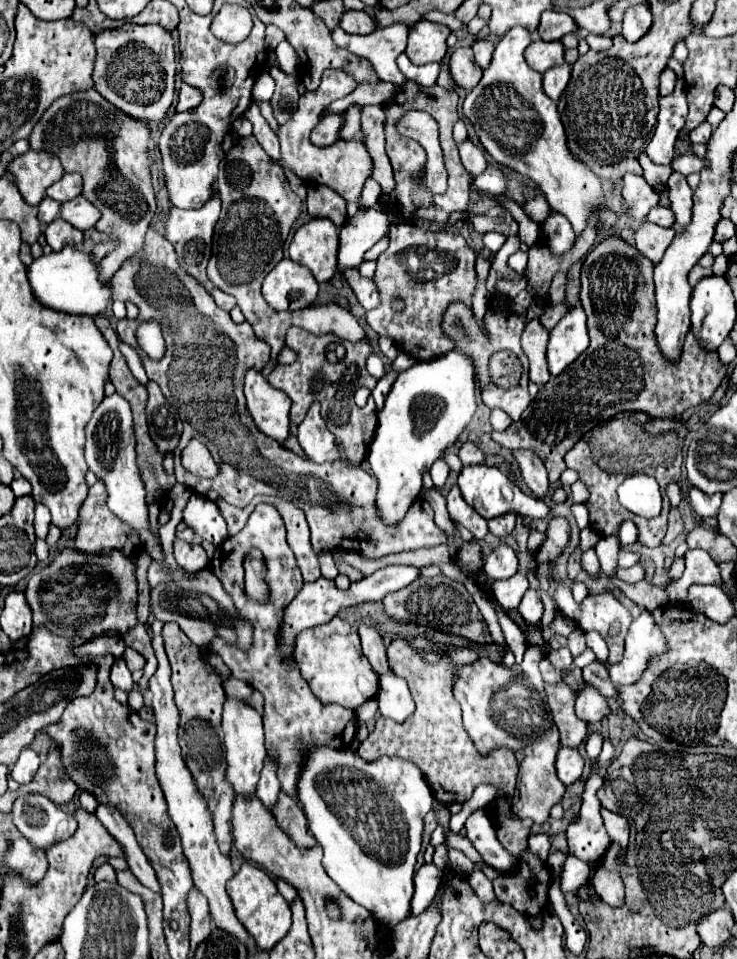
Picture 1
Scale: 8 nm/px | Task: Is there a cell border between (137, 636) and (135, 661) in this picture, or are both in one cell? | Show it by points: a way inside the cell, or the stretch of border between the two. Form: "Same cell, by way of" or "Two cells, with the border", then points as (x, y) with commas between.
Two cells, with the border (127, 646), (134, 649), (134, 651), (138, 651), (144, 657), (146, 660), (144, 670)

